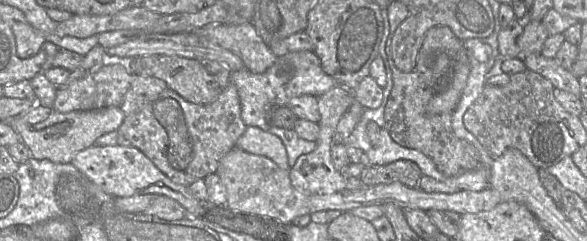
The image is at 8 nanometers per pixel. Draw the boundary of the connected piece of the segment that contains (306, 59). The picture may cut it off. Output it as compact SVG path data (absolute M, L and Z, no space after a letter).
M313 51L290 52L277 57L273 65L260 74L252 73L246 68L234 71L231 73L230 82L237 88L242 121L246 126L262 130L269 130L270 113L274 108L287 106L292 98L302 95L320 97L337 85L335 80L323 71L320 59Z

